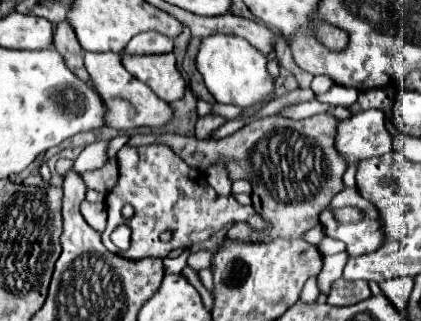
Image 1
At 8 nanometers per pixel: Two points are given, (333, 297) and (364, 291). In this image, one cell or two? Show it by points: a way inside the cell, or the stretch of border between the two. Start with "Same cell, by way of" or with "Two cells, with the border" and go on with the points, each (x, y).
Same cell, by way of (338, 299)

